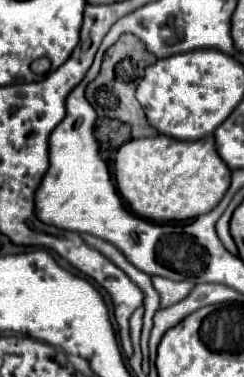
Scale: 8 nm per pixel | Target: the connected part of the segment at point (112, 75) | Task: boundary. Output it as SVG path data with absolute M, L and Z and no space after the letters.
M121 35L119 41L115 43L115 47L111 47L105 53L103 67L101 67L101 73L97 75L97 79L87 85L87 101L97 111L97 115L113 117L113 119L127 123L131 127L131 135L135 139L157 135L157 131L149 127L145 113L143 113L139 101L135 99L135 89L137 89L139 79L143 77L143 71L155 61L157 61L157 57L145 49L143 41L139 41L135 35Z

